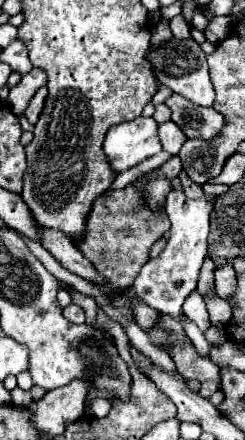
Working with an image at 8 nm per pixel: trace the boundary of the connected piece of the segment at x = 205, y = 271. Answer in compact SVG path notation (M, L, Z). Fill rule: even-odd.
M209 256L204 260L202 268L200 270L197 290L201 293L202 296L210 294L211 291L215 291L214 285L214 262Z

